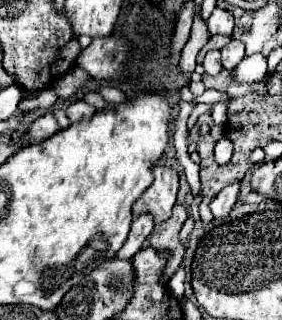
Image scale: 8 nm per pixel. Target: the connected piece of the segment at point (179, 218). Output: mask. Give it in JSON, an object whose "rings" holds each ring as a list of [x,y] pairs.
{"rings":[[[179,205],[173,207],[173,215],[163,221],[163,223],[157,223],[151,231],[151,235],[145,239],[143,247],[153,247],[153,249],[161,249],[161,251],[171,251],[171,257],[165,265],[165,277],[161,277],[161,281],[165,281],[165,285],[169,283],[169,279],[175,275],[175,271],[179,269],[179,263],[183,259],[183,253],[185,253],[185,247],[179,239],[179,231],[183,227],[187,219],[187,211]]]}

